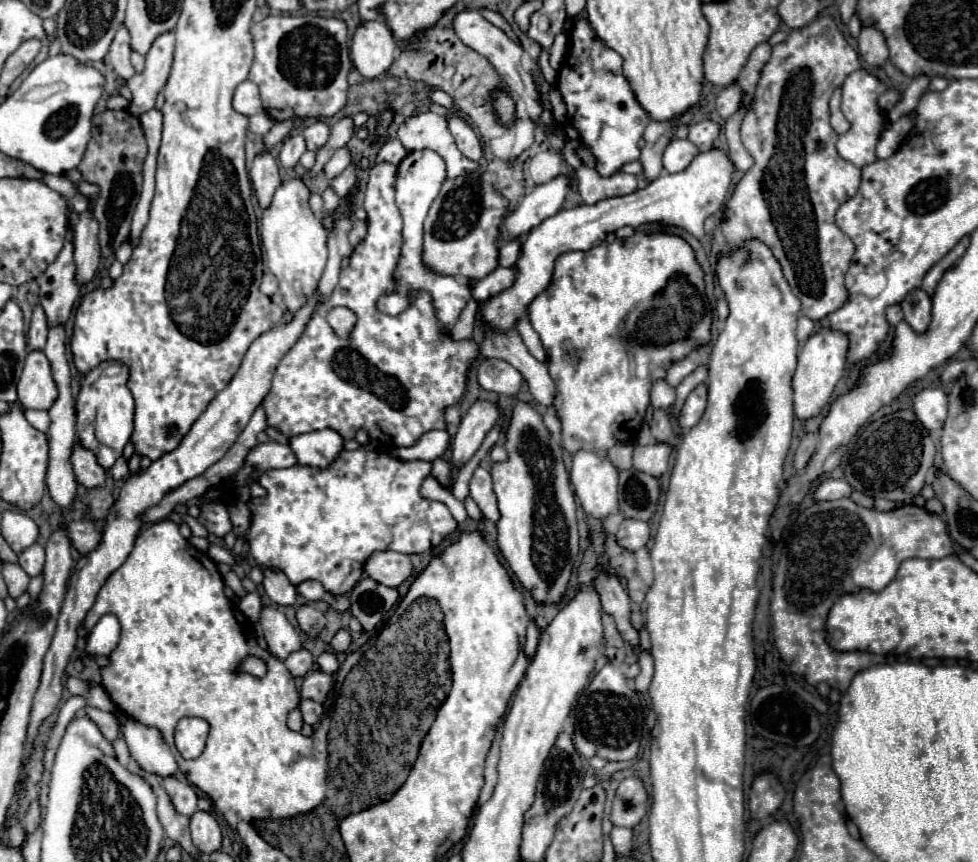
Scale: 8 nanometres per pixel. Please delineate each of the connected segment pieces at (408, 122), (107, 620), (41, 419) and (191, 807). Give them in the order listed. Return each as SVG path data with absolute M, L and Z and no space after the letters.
M435 112L413 114L405 118L405 122L397 130L397 138L401 140L403 148L411 152L413 148L429 148L437 152L447 164L447 178L455 180L459 176L473 174L479 170L479 164L467 160L455 146L455 140L447 128L445 116Z
M113 614L101 616L101 620L93 626L87 636L85 654L87 656L109 656L119 644L119 620Z
M23 408L23 414L25 414L25 418L27 418L27 422L31 424L31 426L35 426L37 430L41 430L41 432L47 432L49 430L49 414L45 412L45 410L29 410L29 408Z
M167 776L163 780L163 788L167 790L167 794L169 794L173 806L177 808L177 812L191 816L197 810L197 794L195 794L191 784L181 782L175 776Z

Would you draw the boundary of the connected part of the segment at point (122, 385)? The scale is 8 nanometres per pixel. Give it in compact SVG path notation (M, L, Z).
M107 360L85 374L77 396L77 438L95 452L103 468L111 468L123 454L125 444L133 434L133 394L127 386L129 368L117 360Z

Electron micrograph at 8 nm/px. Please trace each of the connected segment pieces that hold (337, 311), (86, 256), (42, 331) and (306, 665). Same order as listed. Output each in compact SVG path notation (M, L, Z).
M333 308L327 316L327 322L339 336L347 336L347 332L351 332L351 328L355 326L355 314L347 312L347 308Z
M83 212L75 232L73 232L73 260L77 266L75 278L79 286L85 286L93 280L99 264L99 240L97 240L97 224L91 220L91 212Z
M41 304L35 306L33 310L33 318L31 318L31 326L29 326L29 348L31 350L43 350L47 344L47 320L45 320L45 312L41 308Z
M297 650L285 660L285 666L293 676L305 676L313 668L313 656L309 650Z

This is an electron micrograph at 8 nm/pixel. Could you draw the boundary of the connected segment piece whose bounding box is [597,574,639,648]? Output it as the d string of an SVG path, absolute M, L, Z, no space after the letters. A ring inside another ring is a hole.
M615 574L601 576L597 580L597 590L601 596L603 610L615 618L617 630L623 636L625 642L629 642L633 648L639 648L639 632L631 626L629 614L631 614L631 600L623 586L619 584L619 578Z

